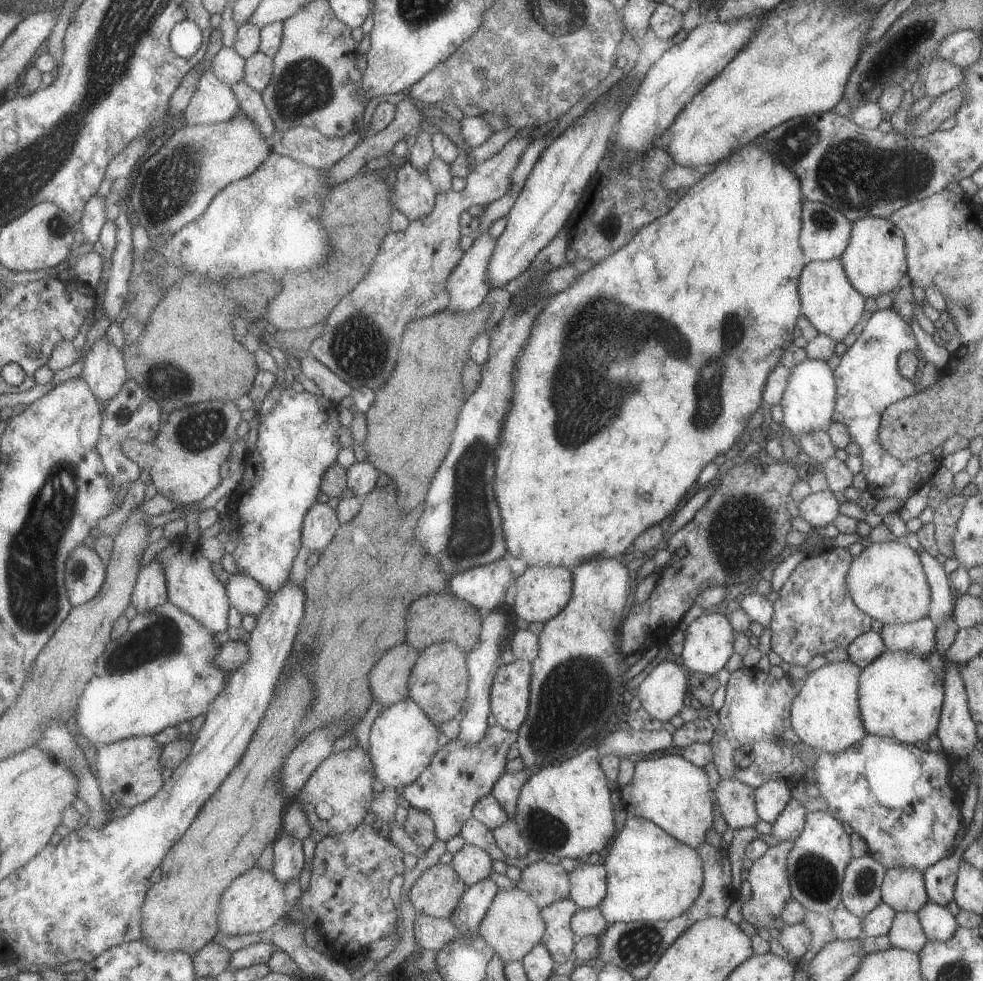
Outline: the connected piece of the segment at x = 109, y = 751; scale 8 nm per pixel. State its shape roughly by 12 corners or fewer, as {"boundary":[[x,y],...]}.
{"boundary":[[136,736],[98,747],[114,808],[135,808],[168,782],[164,746]]}

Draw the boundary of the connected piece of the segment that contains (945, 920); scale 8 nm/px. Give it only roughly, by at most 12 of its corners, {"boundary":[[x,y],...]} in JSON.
{"boundary":[[930,900],[917,914],[929,941],[958,928],[948,907]]}

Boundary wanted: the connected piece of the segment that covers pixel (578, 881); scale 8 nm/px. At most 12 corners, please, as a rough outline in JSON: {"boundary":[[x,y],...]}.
{"boundary":[[579,864],[571,872],[580,908],[607,897],[605,864]]}

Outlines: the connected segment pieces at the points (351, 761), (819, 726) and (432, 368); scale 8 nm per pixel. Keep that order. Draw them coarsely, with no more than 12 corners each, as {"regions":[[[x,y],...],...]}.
{"regions":[[[370,750],[335,752],[300,794],[315,831],[356,832],[381,783]],[[829,662],[792,702],[808,748],[839,754],[866,736],[862,669]],[[494,306],[411,322],[367,412],[369,461],[427,504]]]}

